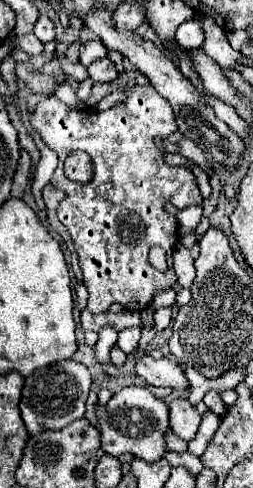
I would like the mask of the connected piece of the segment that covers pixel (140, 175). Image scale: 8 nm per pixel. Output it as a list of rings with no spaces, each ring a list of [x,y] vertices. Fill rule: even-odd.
[[[152,84],[132,86],[132,90],[128,92],[128,100],[124,104],[114,106],[104,112],[98,112],[94,108],[76,110],[52,96],[46,96],[32,112],[32,128],[40,132],[48,148],[54,150],[60,158],[58,168],[50,182],[56,188],[64,190],[66,198],[58,204],[56,214],[58,214],[58,220],[66,226],[70,238],[74,240],[74,248],[78,252],[80,268],[84,274],[84,284],[90,292],[86,308],[94,314],[106,312],[114,302],[122,304],[126,310],[144,310],[148,308],[158,288],[170,288],[176,282],[176,274],[172,270],[172,252],[174,252],[174,246],[180,242],[178,220],[174,214],[168,214],[164,210],[164,204],[172,204],[174,208],[184,210],[192,204],[202,204],[202,196],[198,192],[196,178],[190,172],[190,168],[168,166],[164,162],[162,150],[158,150],[154,142],[156,136],[170,134],[170,126],[174,132],[176,122],[174,124],[172,122],[174,122],[174,114],[172,114],[168,100],[164,100],[154,90]],[[76,150],[88,152],[94,162],[94,178],[86,184],[72,182],[64,176],[64,160],[70,152],[76,152]],[[150,246],[162,246],[166,250],[166,258],[168,258],[166,272],[158,272],[148,264]]]

